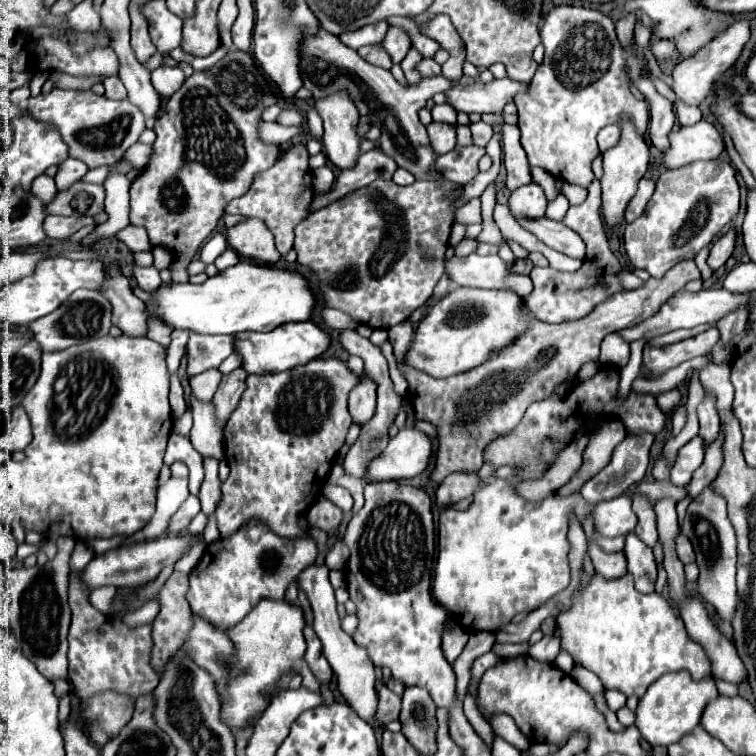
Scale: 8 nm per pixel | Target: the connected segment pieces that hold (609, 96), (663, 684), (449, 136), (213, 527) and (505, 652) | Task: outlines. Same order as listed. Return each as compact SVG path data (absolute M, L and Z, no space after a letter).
M556 6L544 18L540 38L546 48L544 60L528 86L528 94L516 94L514 98L518 108L518 128L522 132L522 148L528 154L530 166L540 166L564 182L586 188L594 180L590 162L600 154L596 144L598 132L608 124L618 124L622 116L628 114L636 132L646 136L648 104L632 94L630 78L624 70L624 48L616 38L614 22L602 12L588 6Z
M664 674L664 678L658 678L640 698L640 704L636 708L636 728L652 746L670 746L700 724L704 708L718 696L720 692L712 676L694 682L690 674Z
M432 122L426 126L430 144L438 154L446 154L456 146L456 126L444 122Z
M214 514L208 518L208 526L206 526L202 538L204 538L206 544L212 544L212 542L216 542L216 538L220 538L220 532L218 532L217 521Z
M504 644L504 646L494 646L492 650L498 654L498 656L502 656L504 660L510 660L510 658L516 658L516 656L524 656L526 652L528 652L528 644L524 644L524 646L520 646L520 644Z

